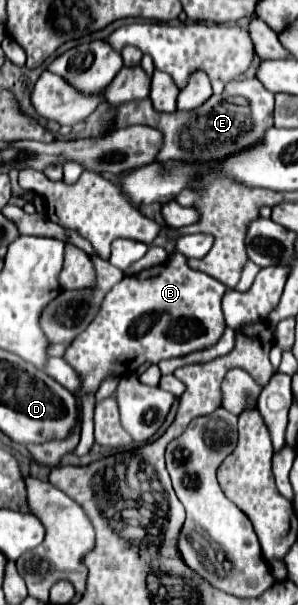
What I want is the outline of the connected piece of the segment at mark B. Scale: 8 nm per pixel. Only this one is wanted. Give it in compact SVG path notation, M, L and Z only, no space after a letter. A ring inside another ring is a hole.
M171 254L167 264L159 264L139 274L125 276L103 298L101 308L93 318L93 322L87 326L87 330L81 332L79 338L73 338L69 350L65 350L65 360L69 362L69 366L73 366L73 370L77 370L77 374L81 374L81 390L73 394L77 398L79 410L81 410L81 394L95 394L101 382L111 374L129 376L145 362L159 364L161 360L185 356L189 352L213 346L225 330L225 320L221 312L221 298L225 290L227 288L209 274L191 270L183 254Z

